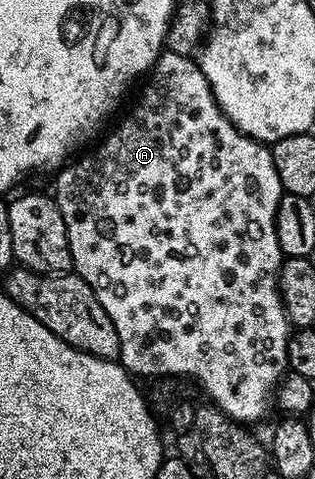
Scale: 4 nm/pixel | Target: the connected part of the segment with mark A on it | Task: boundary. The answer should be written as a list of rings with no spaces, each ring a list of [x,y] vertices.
[[[165,51],[165,52],[162,52],[162,54],[161,54],[161,56],[160,56],[160,57],[158,57],[158,58],[157,58],[157,62],[155,62],[155,64],[154,64],[154,65],[153,65],[153,68],[152,68],[152,69],[150,69],[150,70],[149,70],[149,72],[148,72],[148,74],[147,74],[147,76],[146,76],[146,77],[145,77],[145,78],[144,78],[144,81],[143,81],[143,84],[145,84],[145,90],[143,90],[143,91],[142,91],[142,93],[141,93],[141,98],[139,98],[139,99],[138,99],[138,101],[137,101],[137,106],[135,106],[135,107],[134,107],[134,109],[133,109],[133,110],[131,110],[131,111],[130,111],[130,113],[129,113],[129,114],[127,114],[127,115],[126,115],[126,117],[125,117],[125,118],[123,118],[123,119],[122,119],[122,121],[121,121],[121,122],[119,122],[119,123],[118,123],[118,125],[117,125],[117,130],[115,130],[115,131],[114,131],[114,133],[113,133],[113,134],[111,134],[111,135],[110,135],[110,137],[109,137],[109,138],[107,138],[107,139],[106,139],[106,141],[105,141],[105,142],[103,142],[103,143],[102,143],[102,145],[101,145],[101,146],[99,146],[99,147],[98,147],[98,149],[97,149],[97,150],[95,150],[95,151],[94,151],[94,153],[89,153],[89,154],[87,154],[87,155],[86,155],[86,157],[81,157],[81,158],[79,158],[79,159],[78,159],[78,161],[76,161],[76,159],[73,159],[73,160],[70,160],[70,161],[69,161],[69,162],[68,162],[68,164],[66,164],[66,165],[65,165],[65,166],[64,166],[64,168],[62,168],[62,169],[61,169],[61,170],[60,170],[60,172],[58,172],[58,173],[57,173],[57,174],[56,174],[56,177],[57,177],[57,176],[58,176],[58,177],[57,177],[57,193],[56,193],[56,192],[55,192],[55,200],[56,200],[56,202],[57,202],[57,206],[58,206],[58,207],[59,207],[59,211],[60,211],[60,212],[61,212],[61,214],[62,214],[62,215],[63,215],[63,223],[64,223],[64,224],[65,224],[65,226],[66,226],[66,227],[67,227],[67,239],[68,239],[68,240],[69,240],[69,250],[70,250],[70,251],[71,251],[71,259],[72,259],[72,260],[73,260],[73,268],[72,268],[72,272],[74,272],[74,273],[76,273],[76,274],[77,274],[77,276],[79,276],[79,277],[82,277],[82,279],[83,279],[83,280],[84,280],[84,281],[85,281],[85,282],[86,282],[86,283],[88,283],[88,284],[89,284],[89,286],[90,286],[90,287],[91,287],[91,291],[95,291],[95,299],[99,299],[99,303],[103,303],[103,311],[107,311],[107,315],[111,315],[111,323],[115,323],[115,331],[116,331],[116,332],[117,332],[117,334],[118,334],[118,335],[119,335],[119,343],[120,343],[120,344],[121,344],[121,355],[120,355],[120,358],[119,358],[119,361],[120,361],[120,364],[122,364],[122,365],[124,365],[124,366],[125,366],[125,370],[126,370],[126,371],[127,371],[127,372],[128,372],[128,373],[130,373],[130,374],[131,374],[131,375],[132,375],[132,376],[133,376],[133,377],[134,377],[134,378],[137,378],[137,379],[142,379],[142,378],[141,378],[141,377],[190,377],[190,379],[191,379],[191,380],[193,380],[193,381],[198,381],[198,383],[199,383],[199,384],[201,384],[201,389],[202,389],[202,391],[203,391],[203,392],[205,392],[205,393],[206,393],[206,395],[207,395],[207,396],[209,396],[209,397],[206,397],[206,398],[208,398],[208,400],[209,400],[209,401],[210,401],[210,402],[212,402],[212,404],[214,404],[214,405],[216,405],[216,406],[217,406],[217,408],[219,408],[219,409],[222,409],[222,410],[223,410],[223,412],[225,412],[225,414],[227,414],[227,415],[228,415],[228,417],[230,417],[230,419],[231,419],[231,420],[233,420],[233,421],[239,421],[239,422],[242,422],[242,423],[250,423],[250,422],[249,422],[249,421],[261,421],[261,420],[263,420],[263,419],[264,419],[264,417],[265,417],[265,416],[267,416],[267,415],[268,415],[268,413],[269,413],[269,405],[270,405],[270,409],[271,409],[271,402],[272,402],[272,401],[273,401],[273,400],[274,400],[274,397],[275,397],[275,390],[276,390],[276,388],[277,388],[277,384],[278,384],[278,383],[280,383],[280,381],[281,381],[281,379],[282,379],[282,377],[284,377],[284,376],[285,376],[285,374],[286,374],[286,372],[287,372],[287,370],[288,370],[288,369],[289,369],[289,338],[290,338],[290,336],[291,336],[291,326],[290,326],[290,323],[289,323],[289,316],[288,316],[288,315],[287,315],[287,314],[285,314],[285,308],[284,308],[284,307],[283,307],[283,303],[282,303],[282,302],[281,302],[281,292],[280,292],[280,291],[279,291],[279,287],[278,287],[278,286],[277,286],[277,272],[279,272],[279,271],[280,271],[280,269],[281,269],[281,262],[282,262],[282,260],[283,260],[283,254],[282,254],[282,251],[281,251],[281,248],[280,248],[280,247],[279,247],[279,239],[278,239],[278,238],[277,238],[277,232],[276,232],[276,231],[275,231],[275,215],[276,215],[276,214],[277,214],[277,208],[278,208],[278,207],[279,207],[279,203],[280,203],[280,202],[281,202],[281,194],[282,194],[282,192],[283,192],[283,190],[282,190],[282,187],[281,187],[281,184],[280,184],[280,183],[279,183],[279,171],[275,171],[275,163],[274,163],[274,162],[273,162],[273,150],[272,150],[272,148],[270,148],[270,146],[269,146],[269,145],[268,145],[268,144],[265,144],[265,143],[262,143],[262,142],[259,142],[259,141],[256,141],[256,140],[255,140],[255,139],[251,139],[251,138],[250,138],[250,137],[249,137],[249,136],[248,136],[248,135],[247,135],[247,134],[245,134],[245,133],[241,133],[241,132],[239,132],[239,130],[238,130],[238,129],[237,129],[237,128],[235,128],[235,127],[234,127],[234,125],[232,125],[232,123],[230,123],[230,121],[229,121],[229,120],[228,120],[228,119],[227,119],[227,115],[223,115],[223,111],[222,111],[222,110],[221,110],[221,108],[220,108],[220,107],[219,107],[219,103],[218,103],[218,102],[217,102],[217,100],[216,100],[216,99],[215,99],[215,95],[214,95],[214,94],[213,94],[213,92],[212,92],[212,91],[211,91],[211,87],[210,87],[210,86],[209,86],[209,84],[208,84],[208,83],[207,83],[207,79],[206,79],[206,78],[205,78],[205,76],[204,76],[204,75],[203,75],[203,71],[202,71],[202,70],[201,70],[201,67],[200,67],[200,64],[198,64],[198,62],[197,62],[197,61],[196,61],[196,60],[194,60],[194,58],[193,58],[193,57],[184,57],[184,56],[183,56],[183,55],[175,55],[175,54],[174,54],[174,53],[171,53],[171,52],[168,52],[168,51]]]

